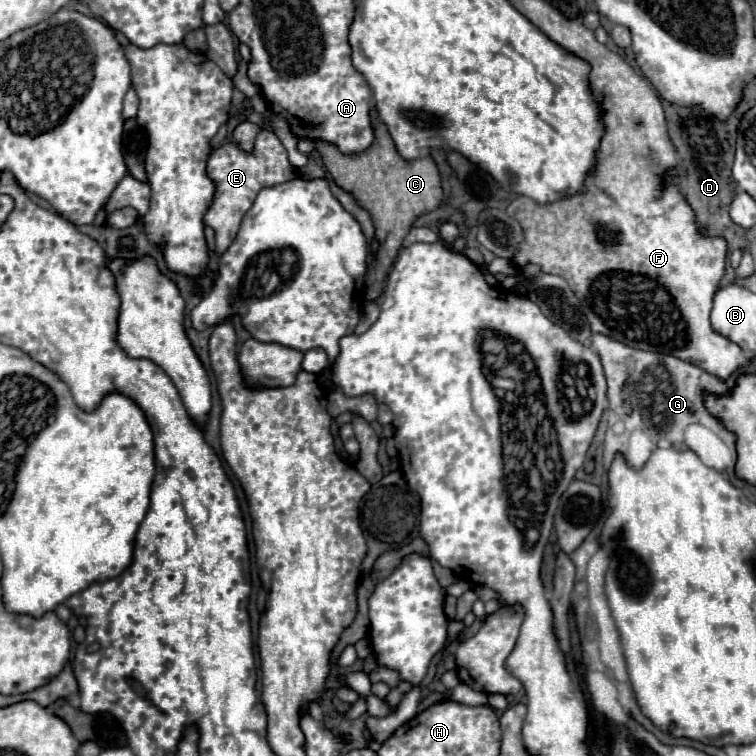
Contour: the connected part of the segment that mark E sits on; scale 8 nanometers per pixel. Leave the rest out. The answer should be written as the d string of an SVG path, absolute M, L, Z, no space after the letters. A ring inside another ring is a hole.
M262 130L258 134L256 148L252 154L242 152L236 144L222 144L220 148L216 148L206 162L206 174L216 184L212 204L204 214L204 224L216 232L216 250L214 250L216 256L222 256L228 250L228 246L236 238L244 214L250 210L262 188L272 188L298 176L296 168L292 168L288 162L288 154L282 142L278 140L276 134L268 130Z

